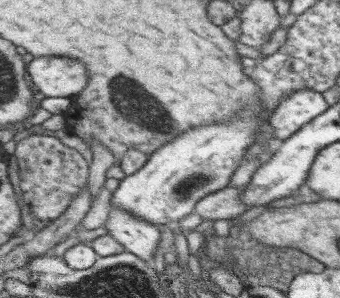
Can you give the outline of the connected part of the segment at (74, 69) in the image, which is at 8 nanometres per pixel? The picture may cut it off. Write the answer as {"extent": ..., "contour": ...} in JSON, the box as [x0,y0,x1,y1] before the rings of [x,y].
{"extent":[27,56,88,99],"contour":[[[40,56],[27,66],[29,82],[32,87],[48,98],[62,96],[73,99],[76,94],[84,92],[88,84],[88,71],[79,60],[60,58],[60,56]]]}

